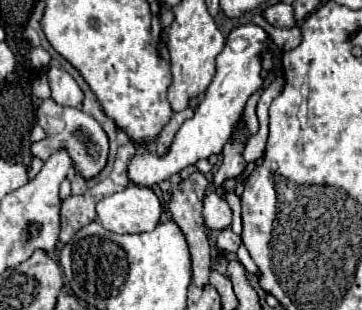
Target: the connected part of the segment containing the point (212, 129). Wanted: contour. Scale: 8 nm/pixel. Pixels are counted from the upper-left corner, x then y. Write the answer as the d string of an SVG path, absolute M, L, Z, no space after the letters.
M242 24L236 26L226 40L224 50L216 58L216 76L208 86L200 106L196 108L194 116L182 124L178 130L170 150L166 156L156 156L152 152L136 154L128 164L128 178L140 186L152 186L180 174L184 168L192 166L196 160L210 158L212 154L220 154L224 144L232 134L234 122L244 112L246 100L262 86L262 52L266 46L272 44L270 34L258 24Z

